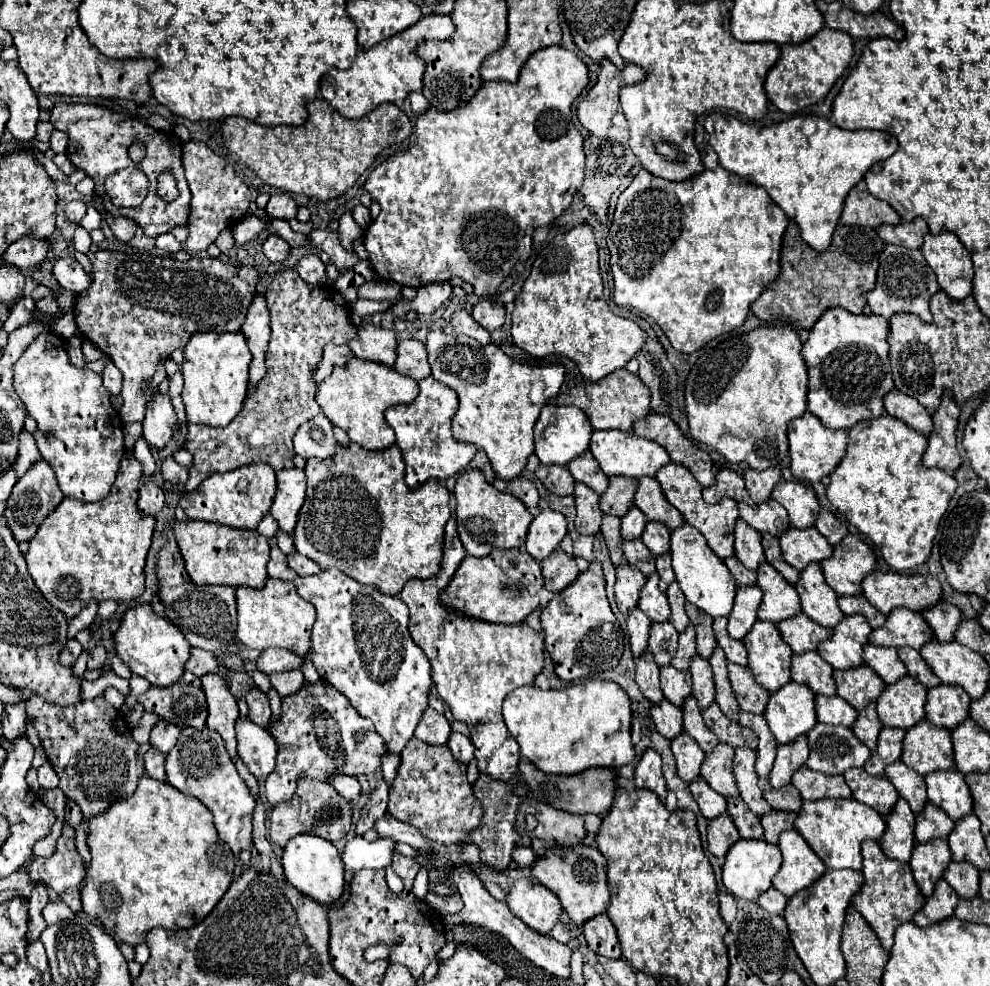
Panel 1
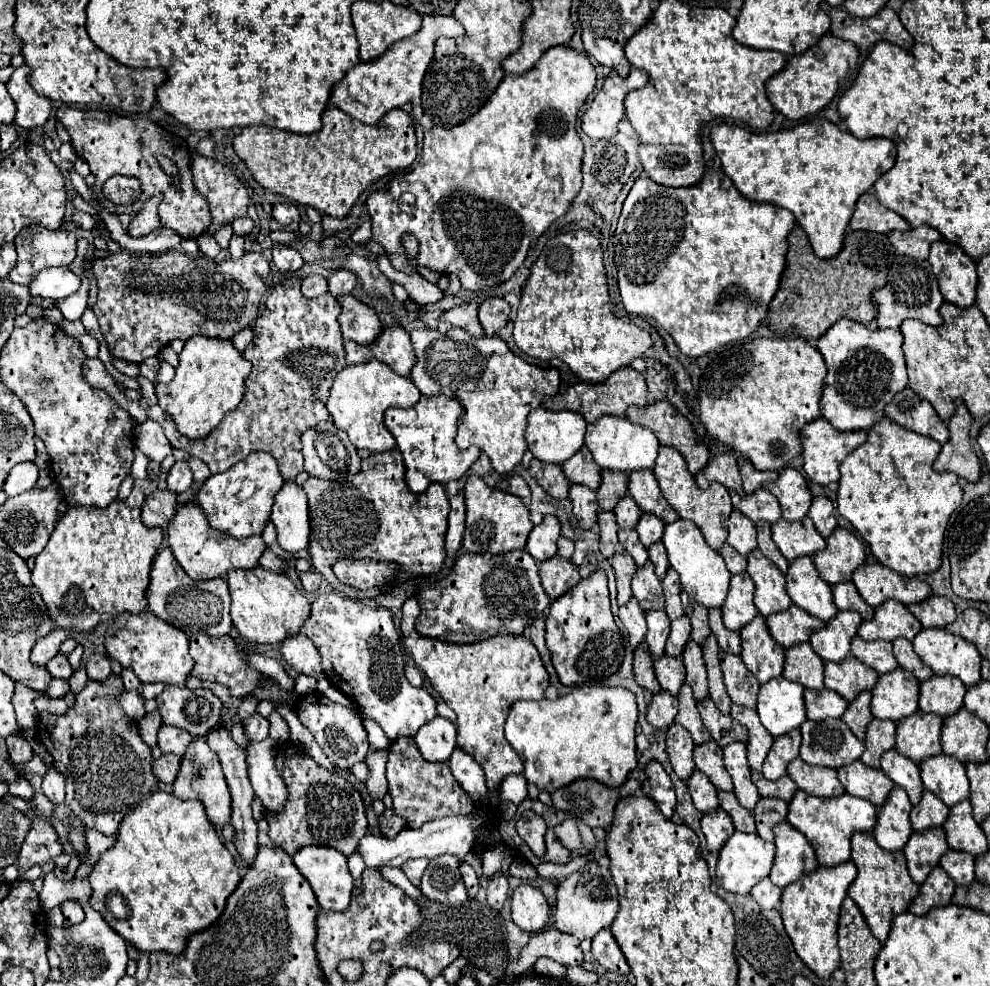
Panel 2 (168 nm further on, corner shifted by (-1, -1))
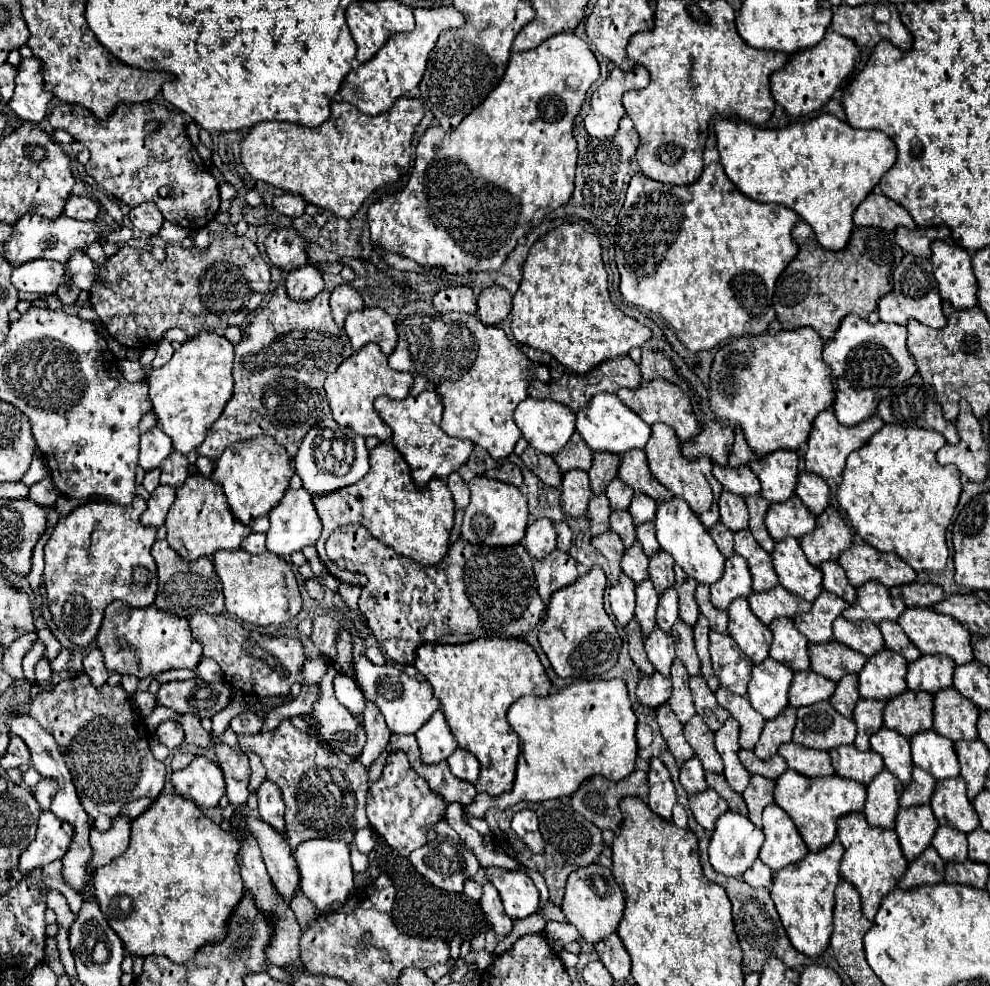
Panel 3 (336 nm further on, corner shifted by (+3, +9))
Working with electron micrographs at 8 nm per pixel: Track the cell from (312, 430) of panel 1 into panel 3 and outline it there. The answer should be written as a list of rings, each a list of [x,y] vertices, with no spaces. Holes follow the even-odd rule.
[[[333,419],[319,421],[303,439],[299,453],[295,455],[295,473],[303,481],[303,489],[309,491],[311,497],[333,493],[335,489],[343,489],[347,485],[357,483],[369,471],[369,451],[365,447],[365,437],[351,433],[349,429],[341,429]]]

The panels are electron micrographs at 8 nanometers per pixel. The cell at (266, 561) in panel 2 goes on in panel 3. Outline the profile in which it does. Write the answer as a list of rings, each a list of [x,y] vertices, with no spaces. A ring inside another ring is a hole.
[[[251,533],[243,539],[243,545],[241,549],[249,551],[249,553],[265,553],[267,547],[265,547],[265,533]]]

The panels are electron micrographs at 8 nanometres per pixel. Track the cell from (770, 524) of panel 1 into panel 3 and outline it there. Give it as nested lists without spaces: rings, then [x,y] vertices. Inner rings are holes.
[[[713,465],[713,475],[727,491],[731,491],[735,495],[747,497],[747,495],[759,495],[759,491],[761,491],[759,479],[749,469],[749,465],[741,465],[741,469]]]

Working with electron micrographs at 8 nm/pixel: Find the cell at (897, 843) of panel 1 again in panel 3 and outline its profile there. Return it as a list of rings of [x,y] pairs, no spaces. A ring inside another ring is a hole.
[[[887,769],[881,771],[867,785],[867,801],[865,801],[865,809],[863,809],[865,819],[873,827],[893,829],[901,793],[903,793],[903,783]]]

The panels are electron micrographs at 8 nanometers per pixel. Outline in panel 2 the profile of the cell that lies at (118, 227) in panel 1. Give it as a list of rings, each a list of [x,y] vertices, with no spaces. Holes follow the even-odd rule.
[[[157,195],[155,199],[151,199],[149,203],[145,203],[143,211],[139,211],[139,213],[131,219],[131,223],[129,223],[129,227],[127,227],[127,235],[131,235],[131,237],[145,237],[145,235],[151,233],[153,229],[161,227],[159,217],[157,217],[157,203],[159,203],[159,195]]]

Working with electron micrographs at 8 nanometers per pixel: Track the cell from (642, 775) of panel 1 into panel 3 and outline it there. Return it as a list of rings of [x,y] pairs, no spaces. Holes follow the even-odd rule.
[[[651,759],[651,771],[649,771],[649,809],[663,817],[665,821],[671,821],[671,809],[677,803],[675,787],[669,777],[667,767],[661,759]]]

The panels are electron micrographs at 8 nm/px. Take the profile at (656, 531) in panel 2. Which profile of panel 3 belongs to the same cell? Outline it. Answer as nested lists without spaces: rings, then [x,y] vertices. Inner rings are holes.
[[[635,493],[633,501],[629,505],[629,513],[631,513],[635,525],[641,525],[645,521],[653,521],[655,509],[657,509],[657,503],[651,497],[643,495],[643,493]]]

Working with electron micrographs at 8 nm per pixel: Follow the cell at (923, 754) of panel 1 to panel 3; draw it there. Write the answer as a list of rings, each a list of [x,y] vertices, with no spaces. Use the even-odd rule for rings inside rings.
[[[905,689],[901,697],[893,697],[883,711],[883,725],[911,739],[919,731],[933,727],[933,697]]]

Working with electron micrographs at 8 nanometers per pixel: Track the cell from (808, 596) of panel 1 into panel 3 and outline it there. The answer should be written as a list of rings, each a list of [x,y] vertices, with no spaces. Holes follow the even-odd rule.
[[[785,537],[783,541],[775,543],[773,567],[779,577],[779,583],[787,591],[803,597],[809,603],[815,601],[815,597],[823,589],[821,571],[807,561],[807,557],[795,537]]]

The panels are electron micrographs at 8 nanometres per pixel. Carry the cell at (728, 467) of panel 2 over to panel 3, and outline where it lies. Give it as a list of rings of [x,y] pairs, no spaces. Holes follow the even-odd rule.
[[[711,421],[711,423],[703,425],[699,435],[681,443],[681,453],[687,459],[697,459],[701,455],[707,455],[717,465],[727,465],[731,445],[733,445],[731,425]]]

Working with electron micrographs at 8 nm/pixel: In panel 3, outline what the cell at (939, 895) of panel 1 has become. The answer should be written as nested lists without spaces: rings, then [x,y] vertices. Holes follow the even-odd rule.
[[[927,847],[917,861],[911,861],[903,879],[899,879],[899,889],[913,889],[919,885],[935,885],[941,883],[945,875],[945,861],[933,847]]]

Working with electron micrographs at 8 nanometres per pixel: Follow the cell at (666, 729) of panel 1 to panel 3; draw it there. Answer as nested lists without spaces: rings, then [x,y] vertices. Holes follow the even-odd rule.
[[[655,671],[653,675],[649,675],[649,677],[643,675],[639,679],[639,685],[637,685],[635,693],[637,693],[639,703],[643,703],[651,709],[657,709],[671,695],[671,681],[667,677],[663,677],[659,671]]]

